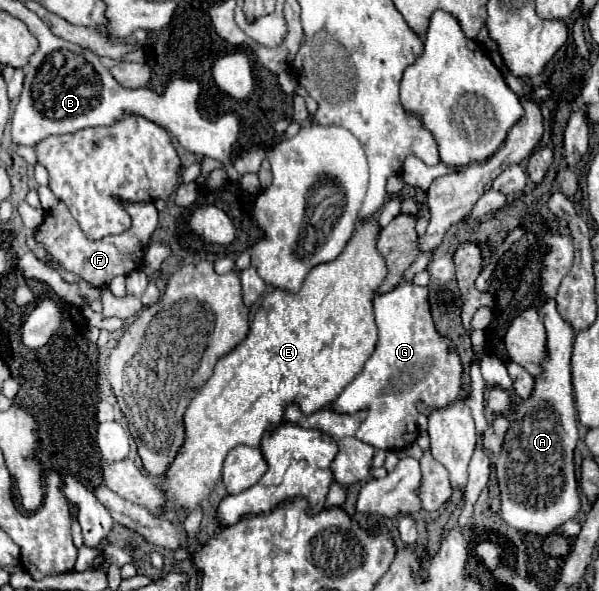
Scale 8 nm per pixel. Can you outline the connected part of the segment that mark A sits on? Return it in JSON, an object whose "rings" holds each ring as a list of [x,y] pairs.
{"rings":[[[553,300],[543,304],[541,318],[547,328],[547,360],[543,362],[543,374],[535,378],[531,398],[515,408],[513,424],[505,436],[495,468],[501,486],[501,518],[517,530],[545,536],[571,520],[581,504],[573,468],[577,420],[571,386],[571,348],[575,332],[559,316]]]}

